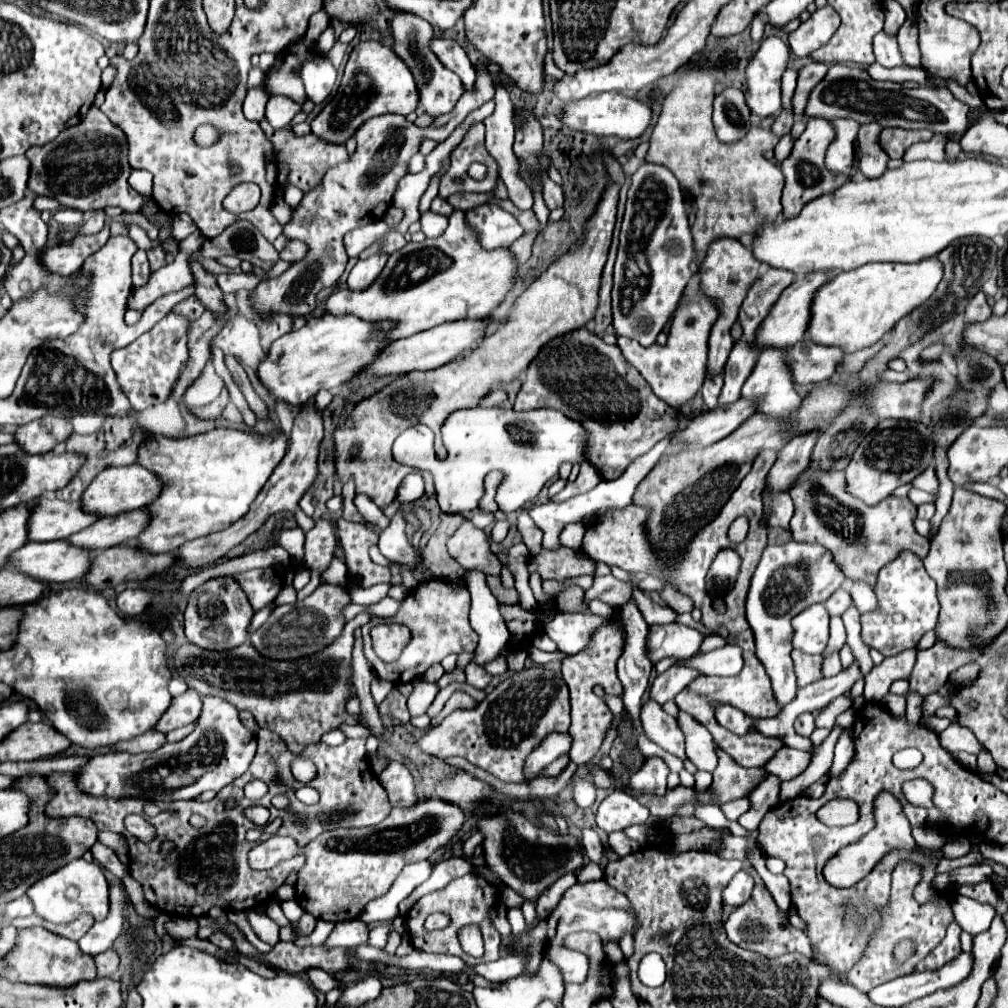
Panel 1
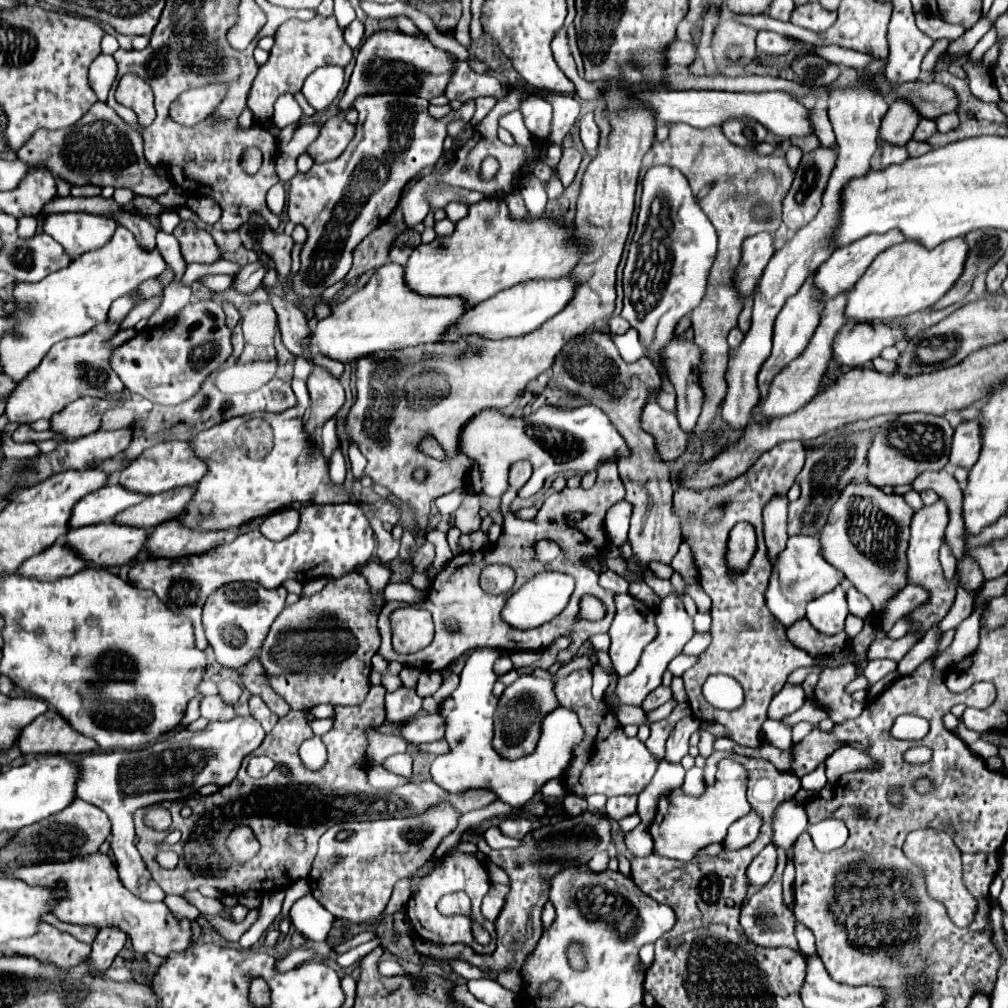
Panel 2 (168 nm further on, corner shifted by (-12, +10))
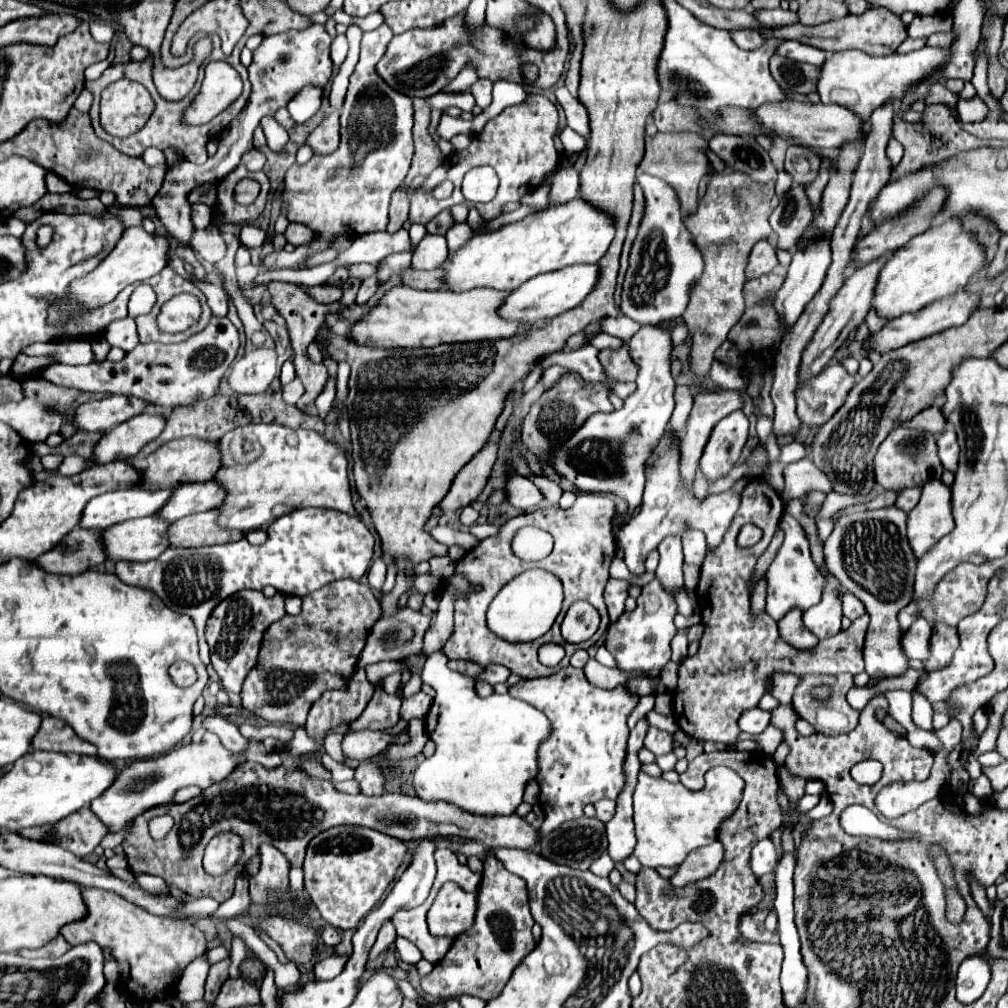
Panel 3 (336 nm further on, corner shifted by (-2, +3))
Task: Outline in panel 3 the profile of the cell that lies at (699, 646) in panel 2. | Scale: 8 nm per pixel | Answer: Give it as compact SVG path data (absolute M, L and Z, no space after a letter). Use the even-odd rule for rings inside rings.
M590 659L584 667L584 675L586 679L602 689L614 689L616 685L622 685L624 681L630 678L644 678L647 677L646 672L626 672L620 669L608 669L604 665L600 665L596 659Z

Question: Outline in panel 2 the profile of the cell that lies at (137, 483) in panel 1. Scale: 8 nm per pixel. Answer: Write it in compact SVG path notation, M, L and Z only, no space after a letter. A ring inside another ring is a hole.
M174 440L174 442L162 442L148 450L144 450L136 460L132 460L122 472L120 472L120 486L140 492L140 494L160 494L178 486L192 486L198 484L202 474L206 474L206 462L196 456L196 452L190 448L188 442Z

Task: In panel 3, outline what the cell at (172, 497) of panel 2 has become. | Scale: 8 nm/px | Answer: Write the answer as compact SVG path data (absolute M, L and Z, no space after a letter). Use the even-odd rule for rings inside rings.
M210 479L206 483L188 483L180 485L172 491L168 503L156 513L156 517L164 521L178 521L180 517L208 511L220 505L224 499L224 491L218 481Z

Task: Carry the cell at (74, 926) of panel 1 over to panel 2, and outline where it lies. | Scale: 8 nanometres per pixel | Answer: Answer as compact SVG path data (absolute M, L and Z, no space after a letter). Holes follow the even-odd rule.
M56 918L56 922L54 922L54 926L58 928L58 930L62 930L62 932L68 932L68 934L72 934L76 940L80 940L80 942L84 942L84 944L92 944L92 940L96 938L96 932L98 930L94 930L94 928L80 928L80 926L74 926L74 924L66 924L66 922L62 922L62 920L58 920Z

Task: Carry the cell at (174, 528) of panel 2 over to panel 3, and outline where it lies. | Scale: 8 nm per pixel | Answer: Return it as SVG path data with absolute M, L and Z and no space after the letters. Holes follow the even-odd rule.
M216 511L194 513L174 521L168 529L168 543L170 547L206 547L206 545L220 545L232 539L230 529L220 529L216 525Z

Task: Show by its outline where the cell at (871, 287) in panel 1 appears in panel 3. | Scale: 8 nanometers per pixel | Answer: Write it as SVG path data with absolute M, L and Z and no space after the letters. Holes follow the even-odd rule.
M944 219L922 235L916 235L912 241L908 241L908 245L902 245L888 255L888 261L882 265L880 277L876 281L872 309L876 309L878 317L884 319L920 311L924 305L930 305L932 301L962 289L970 275L984 263L984 259L986 253L982 245L962 229L962 223L958 219Z

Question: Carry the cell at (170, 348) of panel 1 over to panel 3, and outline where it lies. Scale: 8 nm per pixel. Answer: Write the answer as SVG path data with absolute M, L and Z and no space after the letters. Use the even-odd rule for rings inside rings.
M212 317L204 331L188 337L182 343L138 343L130 353L126 353L122 361L104 359L100 363L78 367L54 363L42 369L38 375L62 387L76 387L90 393L140 397L142 401L148 401L152 405L174 409L180 405L190 405L198 399L212 397L222 375L234 361L238 345L240 339L236 327L226 317Z

